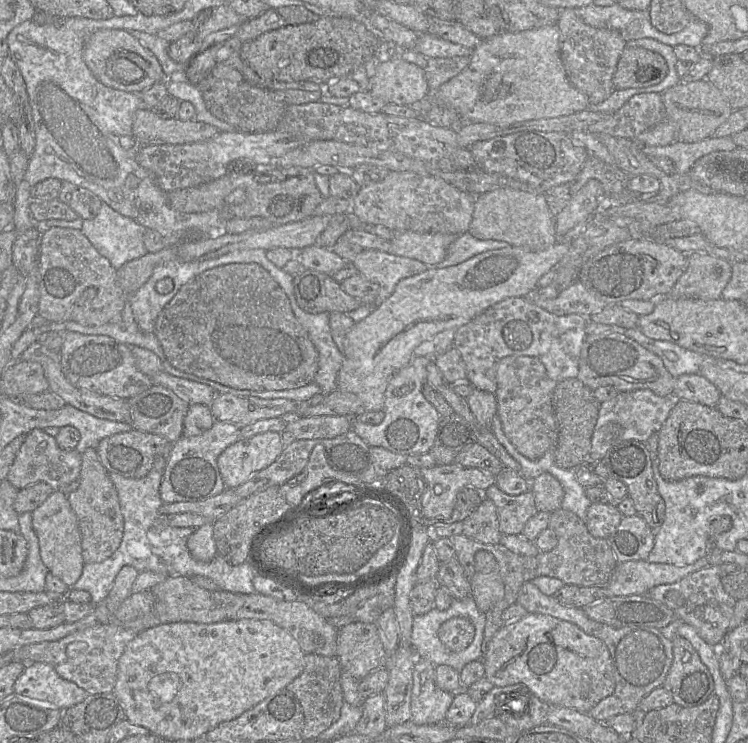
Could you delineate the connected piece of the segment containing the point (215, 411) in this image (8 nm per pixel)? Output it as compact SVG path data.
M217 393L209 409L215 420L227 422L239 429L258 420L288 417L287 411L279 408L257 406L248 397Z

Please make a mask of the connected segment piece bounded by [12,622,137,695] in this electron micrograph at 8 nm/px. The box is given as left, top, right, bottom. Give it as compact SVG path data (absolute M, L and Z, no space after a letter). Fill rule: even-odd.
M113 622L76 631L57 641L28 644L12 651L13 661L26 664L43 662L50 664L64 679L75 683L89 695L113 692L118 662L126 645L137 633Z

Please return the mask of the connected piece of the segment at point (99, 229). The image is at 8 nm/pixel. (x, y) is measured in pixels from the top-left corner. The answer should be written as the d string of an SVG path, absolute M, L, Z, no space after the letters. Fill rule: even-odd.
M102 202L99 213L93 219L84 220L80 231L88 238L94 248L118 270L127 262L148 253L143 243L146 230L146 227L129 217L123 216L107 203Z

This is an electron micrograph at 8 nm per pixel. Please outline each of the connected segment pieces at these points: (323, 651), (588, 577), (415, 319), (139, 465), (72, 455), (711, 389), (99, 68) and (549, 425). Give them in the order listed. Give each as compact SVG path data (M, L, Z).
M223 590L211 593L215 602L225 610L227 620L269 620L287 630L299 643L305 654L314 653L327 657L336 656L338 629L331 625L326 618L312 610L305 601L297 599L287 602L258 593L235 594Z
M560 508L550 514L548 526L557 536L557 546L549 552L539 552L536 556L524 556L508 550L501 543L484 544L470 539L463 534L448 537L452 539L456 558L464 569L465 576L470 580L475 574L475 556L479 551L490 552L496 559L504 584L504 597L486 615L484 629L483 653L495 633L504 624L503 611L517 602L518 593L526 582L536 577L547 576L561 580L565 585L580 587L606 586L618 561L606 539L595 538L590 534L586 524L572 511Z
M558 240L542 251L528 251L518 246L488 250L454 266L430 267L424 272L400 280L394 292L365 319L355 323L346 335L344 359L337 379L337 389L357 395L365 411L383 411L384 396L390 379L409 365L415 348L446 329L458 329L490 306L510 297L526 297L537 289L538 280L556 268L570 249L570 243Z
M132 429L102 439L96 450L108 473L141 479L148 475L159 457L168 460L171 445L160 435Z
M33 429L24 437L8 472L8 481L18 490L37 482L45 482L54 490L67 493L67 489L73 489L79 479L81 471L82 454L76 450L61 449L54 437L43 429Z
M683 374L675 378L673 397L676 399L716 407L720 396L717 387L699 374Z
M101 29L93 33L85 43L83 59L94 76L104 85L140 94L159 81L166 80L157 57L129 31Z
M507 356L499 362L495 392L497 415L506 437L530 460L537 460L556 447L558 426L552 405L556 384L557 381L548 377L545 366L535 357Z

